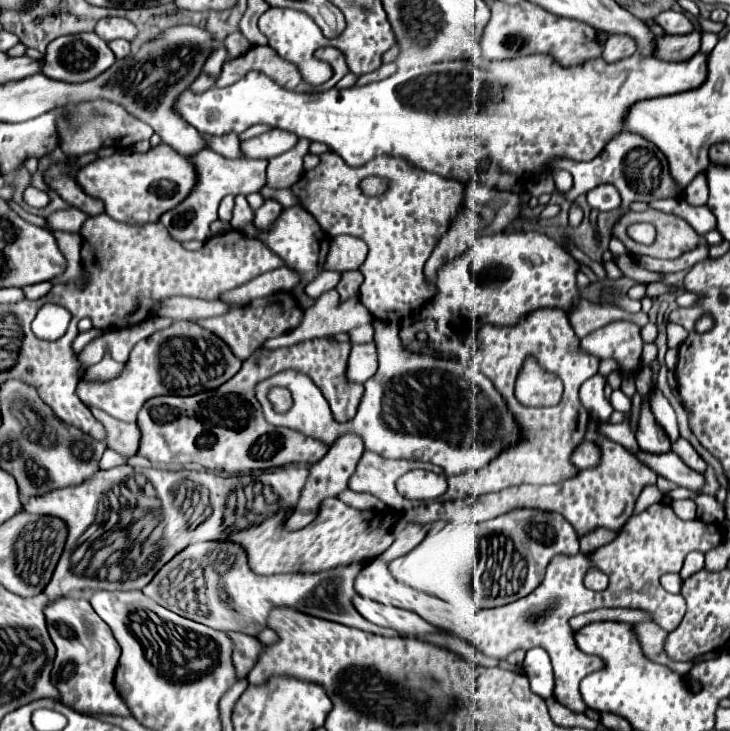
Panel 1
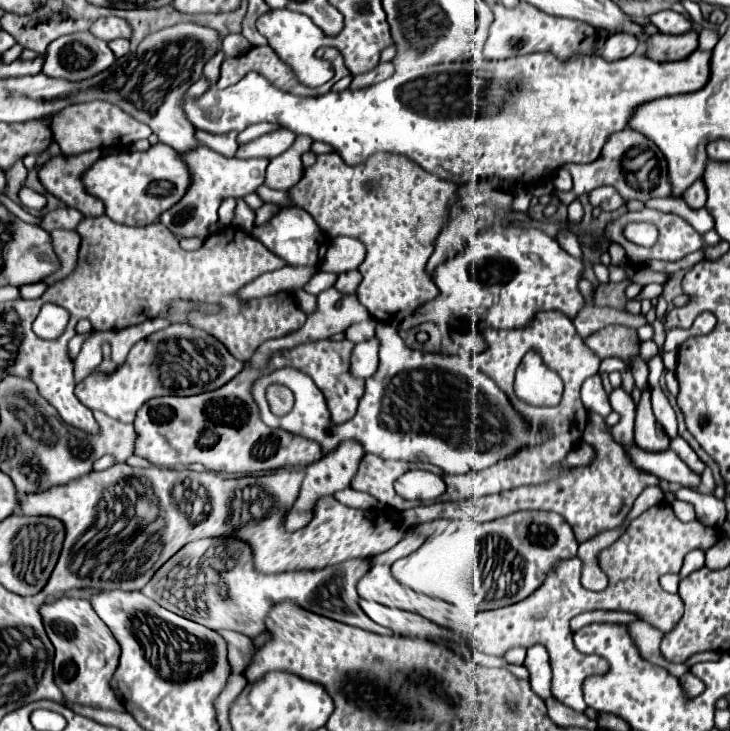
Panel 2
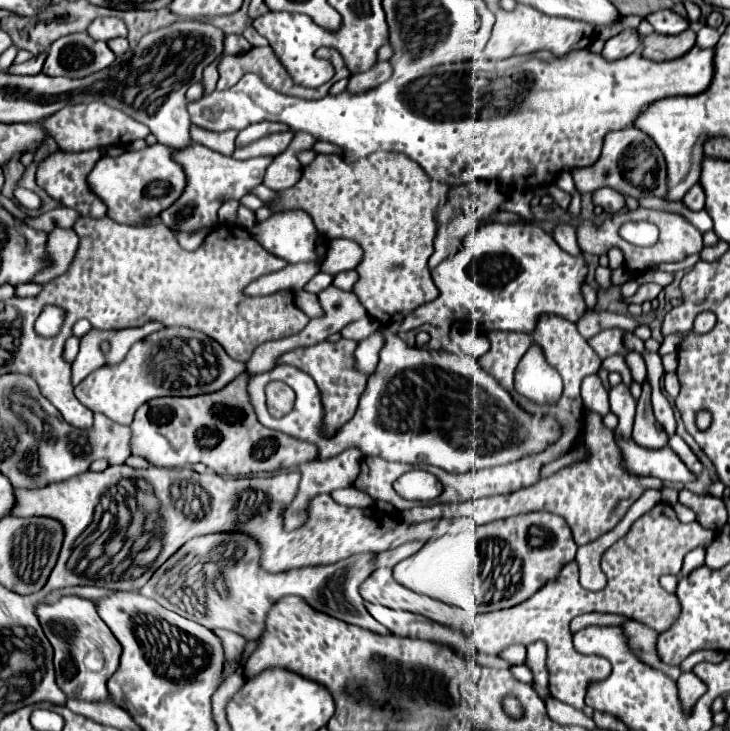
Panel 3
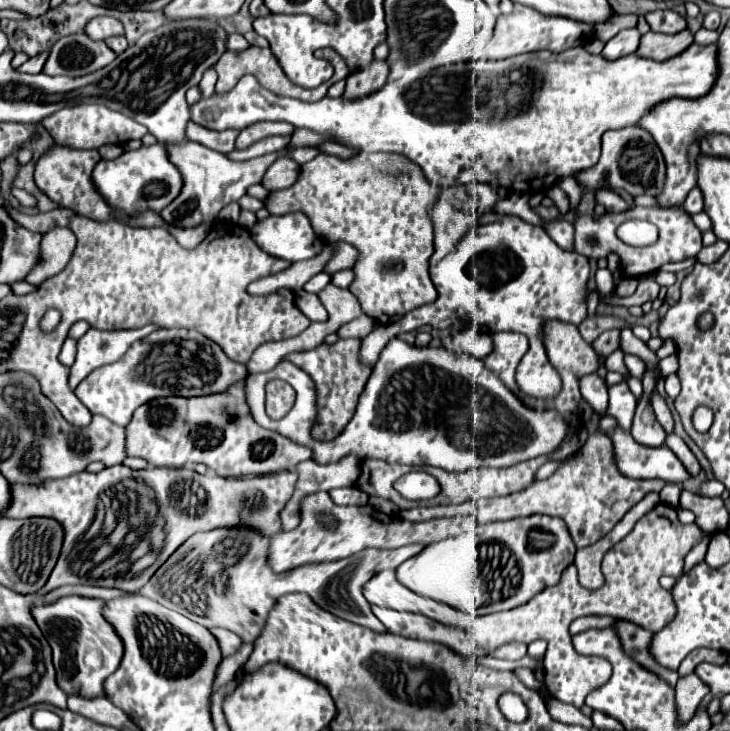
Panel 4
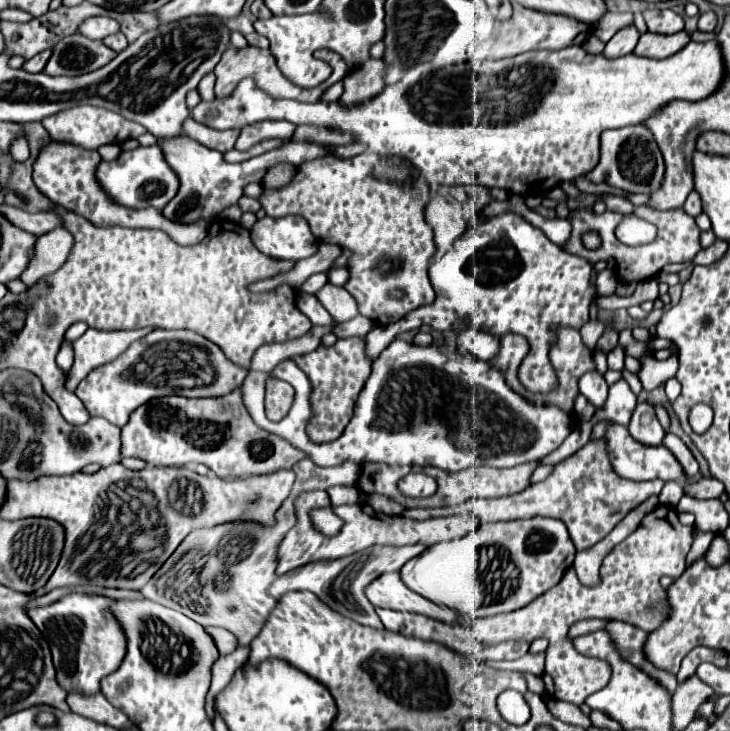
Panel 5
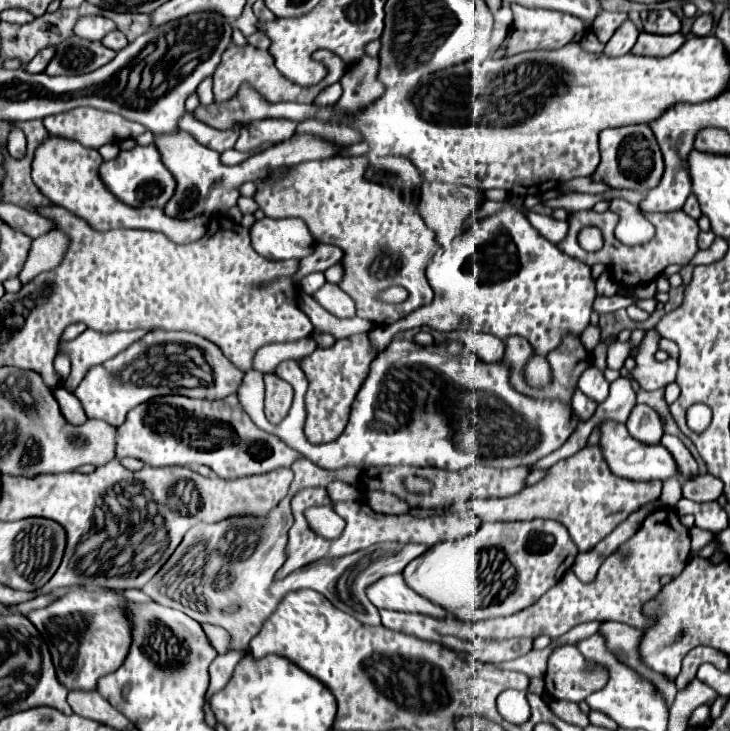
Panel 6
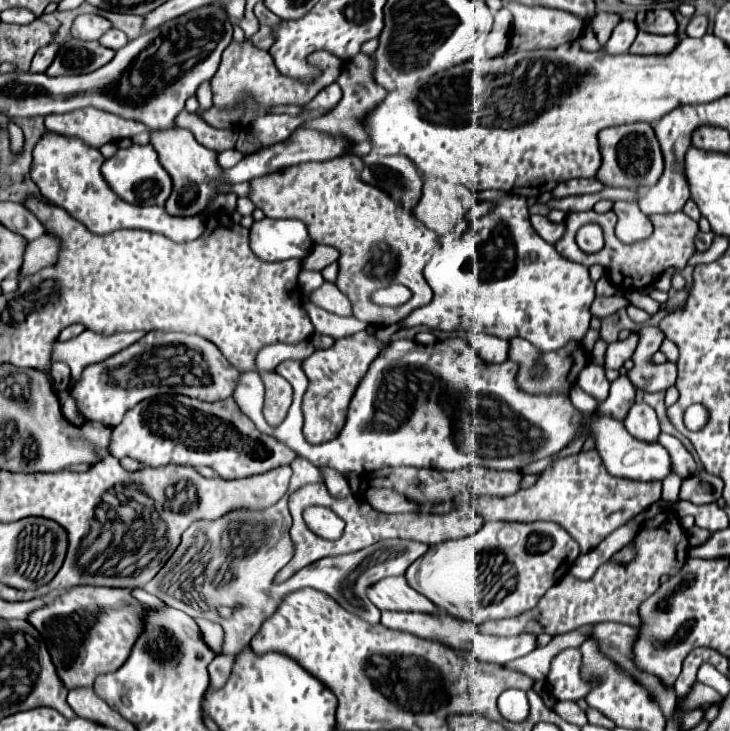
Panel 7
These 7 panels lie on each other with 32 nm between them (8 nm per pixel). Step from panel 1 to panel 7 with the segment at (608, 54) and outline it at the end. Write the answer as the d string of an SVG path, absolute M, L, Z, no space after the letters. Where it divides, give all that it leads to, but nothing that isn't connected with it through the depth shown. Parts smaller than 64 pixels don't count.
M620 20L618 26L614 28L608 44L606 44L606 52L608 54L622 54L622 52L628 52L630 44L634 42L638 34L638 28L632 20Z

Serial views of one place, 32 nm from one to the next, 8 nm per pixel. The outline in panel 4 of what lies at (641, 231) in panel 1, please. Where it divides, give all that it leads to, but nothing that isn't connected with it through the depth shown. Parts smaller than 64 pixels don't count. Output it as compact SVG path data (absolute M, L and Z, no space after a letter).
M636 220L636 226L633 221L622 224L617 230L617 236L625 243L632 246L648 246L658 238L658 228L650 222Z

